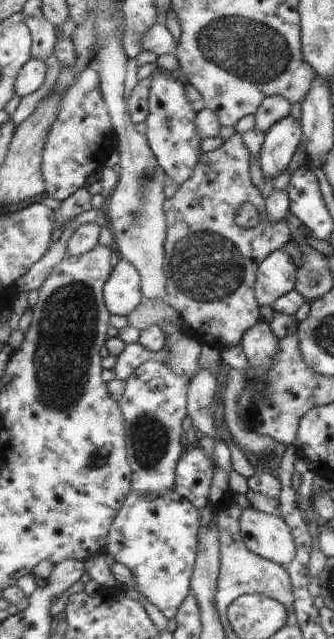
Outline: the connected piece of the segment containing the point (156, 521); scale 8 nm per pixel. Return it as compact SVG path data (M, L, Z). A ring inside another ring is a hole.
M178 490L156 499L147 499L134 491L112 527L108 546L110 554L134 571L137 589L169 620L178 619L180 608L192 593L202 520L202 511Z

